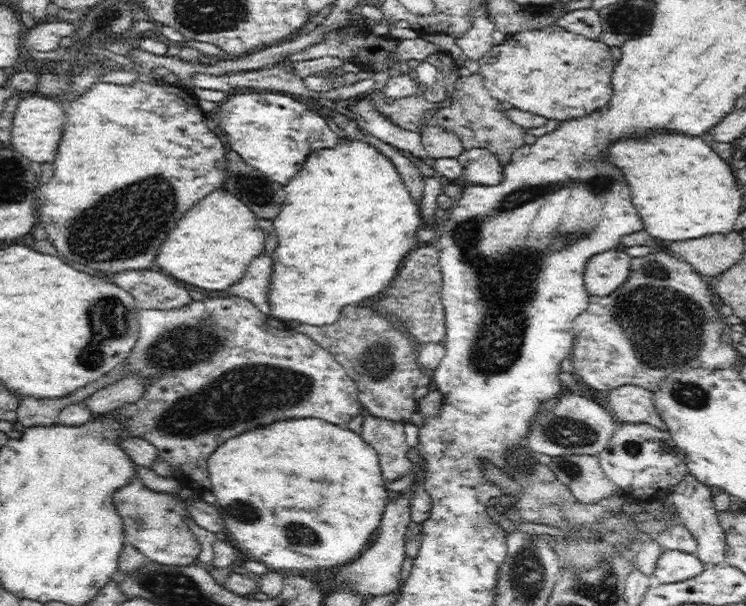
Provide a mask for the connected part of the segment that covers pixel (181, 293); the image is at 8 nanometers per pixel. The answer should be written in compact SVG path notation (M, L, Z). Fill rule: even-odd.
M152 268L116 272L109 279L129 292L139 309L174 310L192 302L188 288L174 284L162 272L152 272Z

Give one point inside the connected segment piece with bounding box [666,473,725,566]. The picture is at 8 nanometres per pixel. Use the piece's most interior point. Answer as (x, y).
(696, 510)

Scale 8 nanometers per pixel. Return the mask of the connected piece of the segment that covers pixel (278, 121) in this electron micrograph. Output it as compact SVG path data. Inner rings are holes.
M260 91L238 93L221 103L220 120L228 134L230 148L263 175L285 185L313 150L332 148L340 136L327 125L326 118L307 108L304 99L288 93Z

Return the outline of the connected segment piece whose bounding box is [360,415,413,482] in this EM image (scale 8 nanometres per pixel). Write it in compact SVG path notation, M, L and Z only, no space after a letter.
M370 415L364 418L361 437L375 448L383 480L393 481L410 473L413 464L408 460L409 447L404 435L404 424Z

